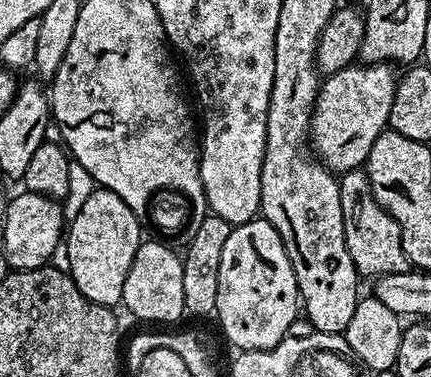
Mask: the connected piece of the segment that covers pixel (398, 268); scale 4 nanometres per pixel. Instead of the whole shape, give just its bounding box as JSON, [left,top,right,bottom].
[338,171,408,278]

